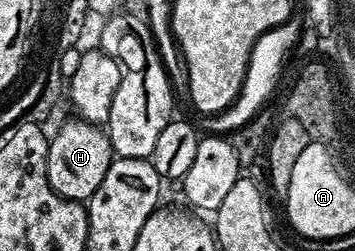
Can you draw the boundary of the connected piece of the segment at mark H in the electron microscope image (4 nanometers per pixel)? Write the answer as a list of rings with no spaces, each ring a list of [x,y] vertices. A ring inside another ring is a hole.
[[[71,117],[71,122],[66,122],[49,139],[50,147],[46,157],[46,175],[48,184],[61,196],[70,198],[73,202],[85,203],[100,188],[100,180],[104,180],[104,172],[108,172],[112,161],[109,133],[101,125],[93,122],[83,122],[81,118]]]

